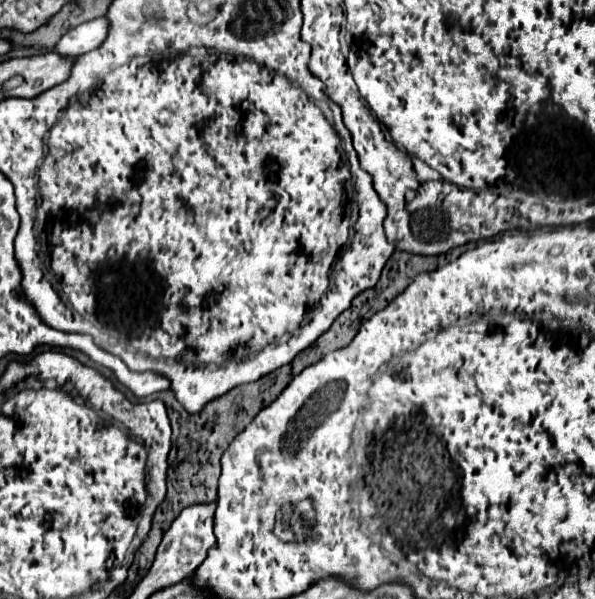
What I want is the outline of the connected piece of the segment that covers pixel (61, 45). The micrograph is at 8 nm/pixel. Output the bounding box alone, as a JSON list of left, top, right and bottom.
[55,17,109,55]

